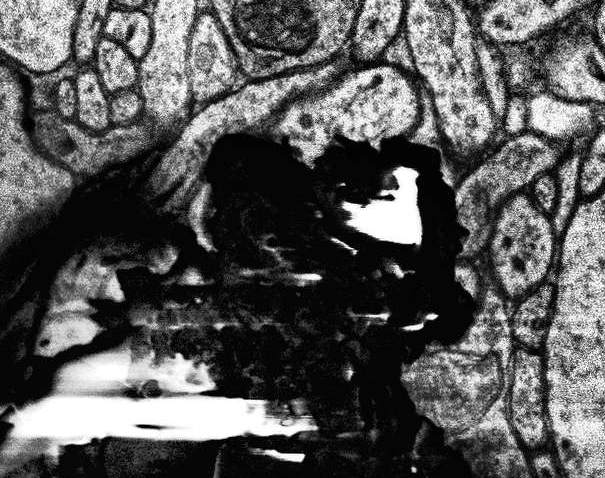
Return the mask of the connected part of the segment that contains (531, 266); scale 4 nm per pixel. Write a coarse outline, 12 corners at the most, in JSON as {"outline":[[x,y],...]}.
{"outline":[[528,193],[504,200],[490,244],[499,290],[553,274],[558,227]]}

